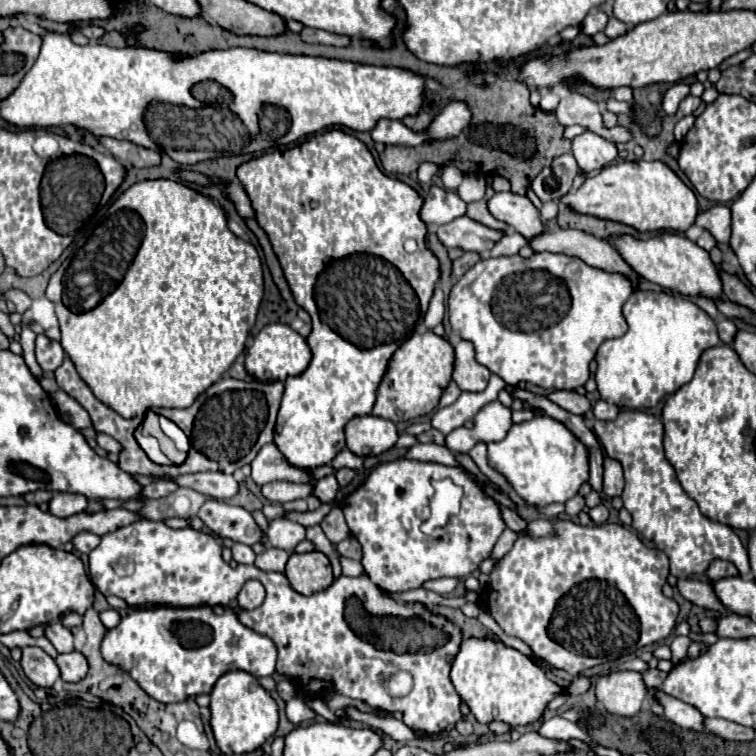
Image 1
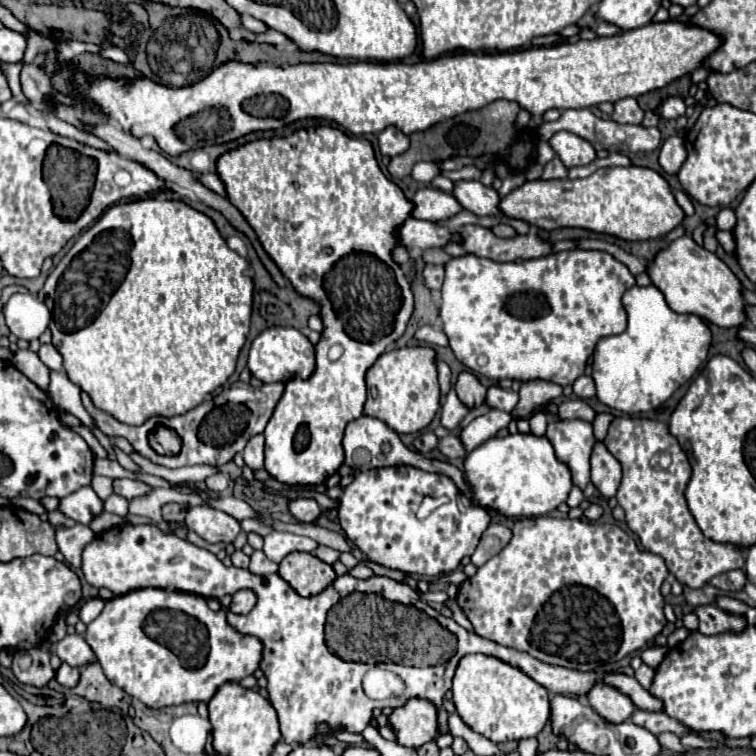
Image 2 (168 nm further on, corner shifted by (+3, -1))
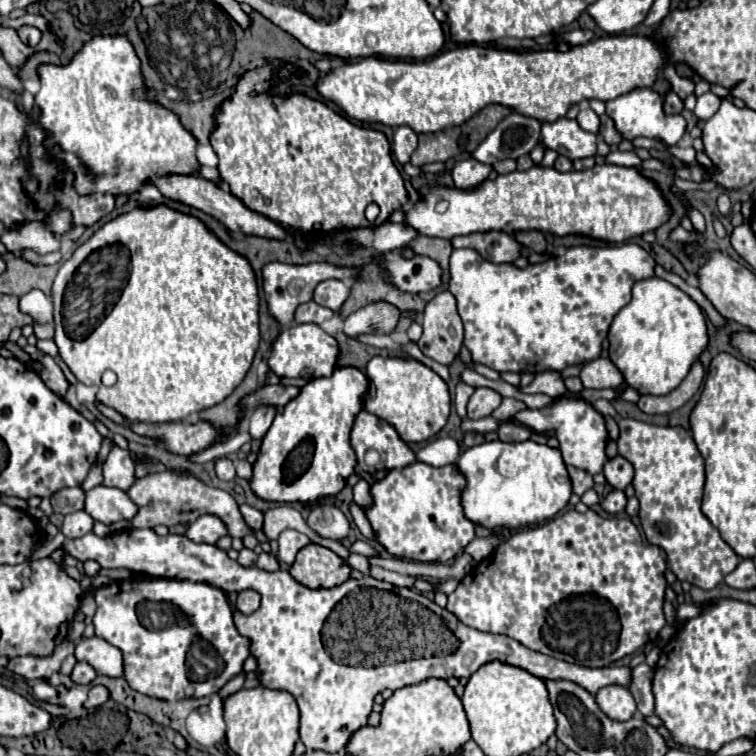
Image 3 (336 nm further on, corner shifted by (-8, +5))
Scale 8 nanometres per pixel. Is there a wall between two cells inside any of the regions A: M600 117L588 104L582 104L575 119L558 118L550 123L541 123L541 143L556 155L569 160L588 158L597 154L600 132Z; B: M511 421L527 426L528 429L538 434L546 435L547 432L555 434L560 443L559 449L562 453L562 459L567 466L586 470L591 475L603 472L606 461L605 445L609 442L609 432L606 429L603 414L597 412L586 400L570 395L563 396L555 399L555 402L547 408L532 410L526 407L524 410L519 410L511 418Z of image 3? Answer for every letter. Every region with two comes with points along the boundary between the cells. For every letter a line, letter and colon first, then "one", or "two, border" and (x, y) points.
A: two, border (575, 119), (583, 129), (591, 131), (597, 136)
B: one

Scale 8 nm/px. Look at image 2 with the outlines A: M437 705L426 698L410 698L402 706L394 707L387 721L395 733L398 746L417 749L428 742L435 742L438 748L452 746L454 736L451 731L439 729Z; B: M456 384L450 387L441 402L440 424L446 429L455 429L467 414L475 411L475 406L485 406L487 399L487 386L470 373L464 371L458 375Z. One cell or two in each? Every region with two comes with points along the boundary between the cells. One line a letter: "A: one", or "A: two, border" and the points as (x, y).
A: one
B: two, border (454, 386), (456, 396), (472, 410)

